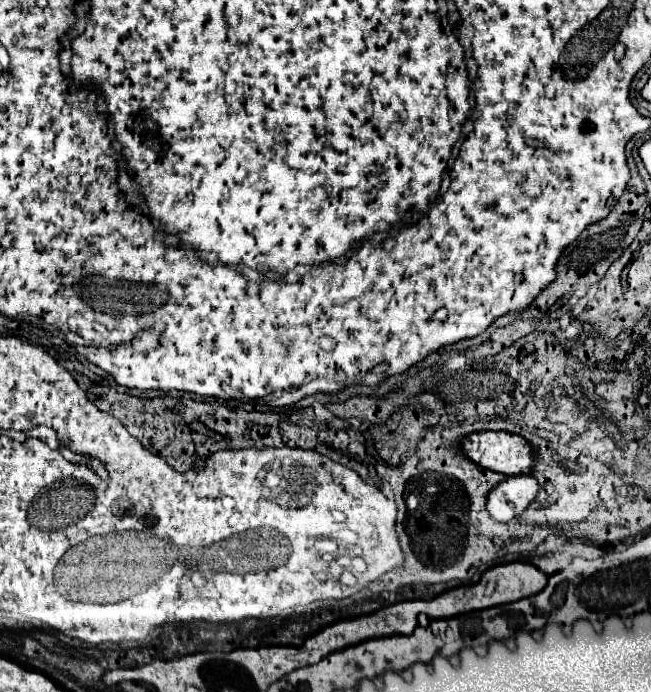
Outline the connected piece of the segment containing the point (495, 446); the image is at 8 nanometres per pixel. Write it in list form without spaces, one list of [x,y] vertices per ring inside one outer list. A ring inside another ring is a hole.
[[[476,432],[460,440],[460,452],[486,470],[504,476],[530,474],[534,466],[534,452],[530,444],[508,432]]]

